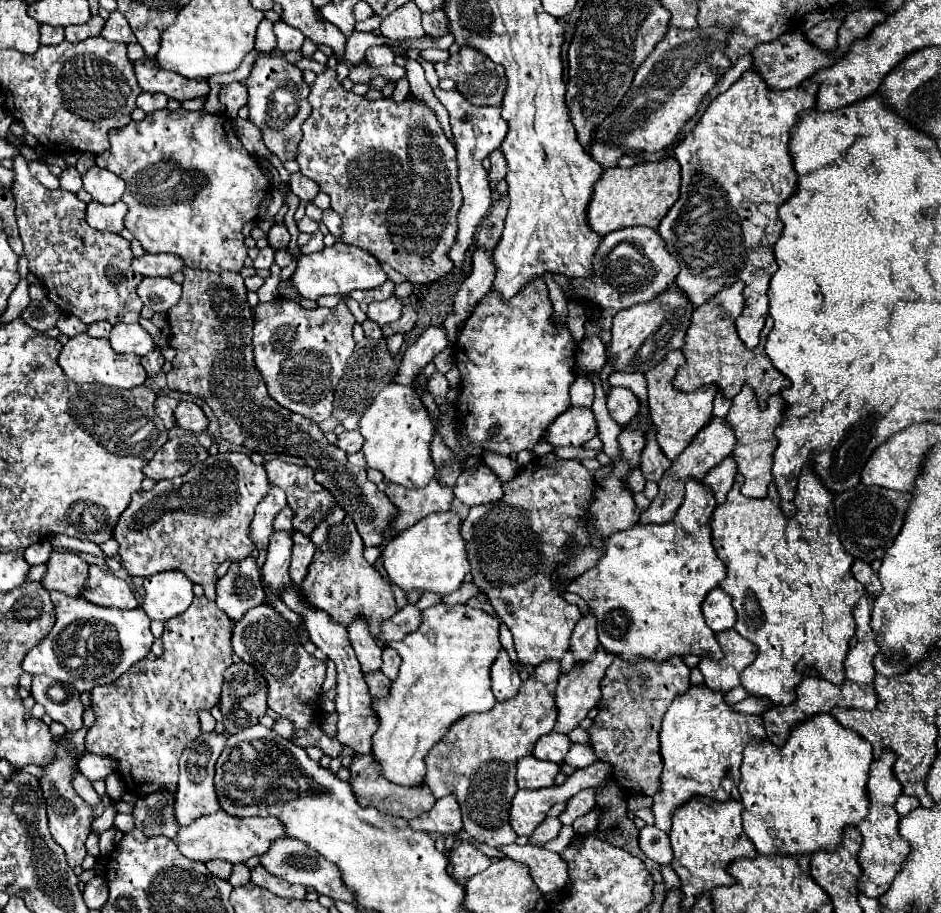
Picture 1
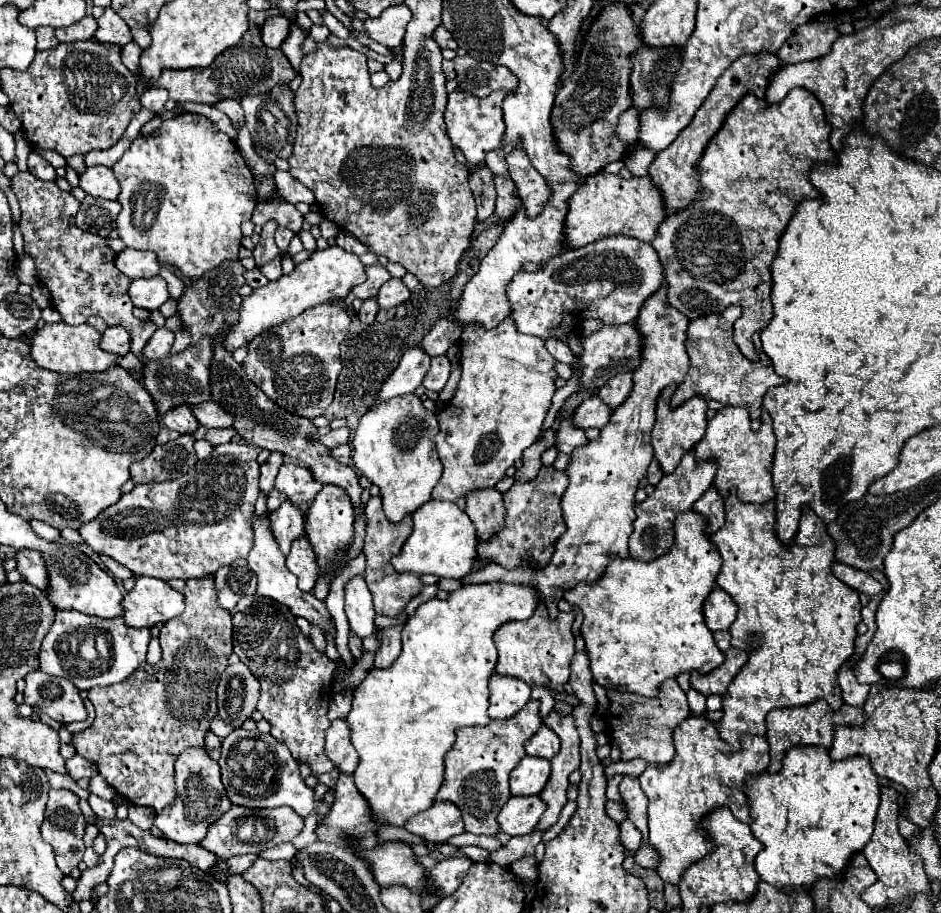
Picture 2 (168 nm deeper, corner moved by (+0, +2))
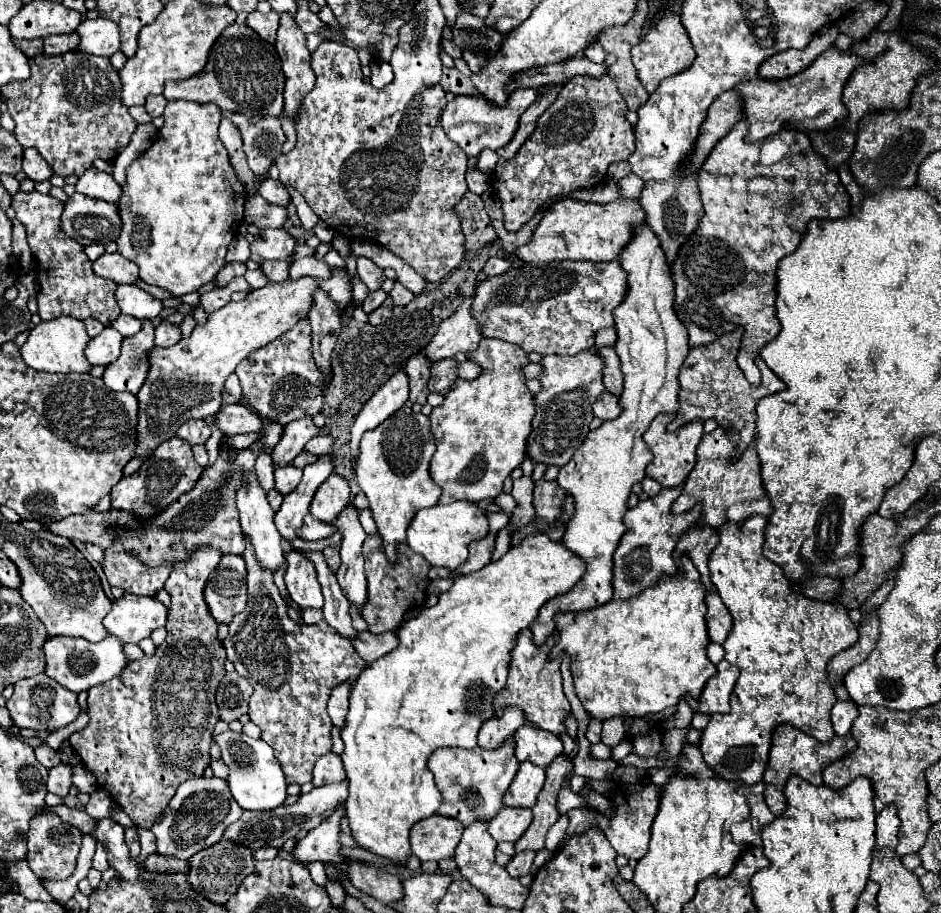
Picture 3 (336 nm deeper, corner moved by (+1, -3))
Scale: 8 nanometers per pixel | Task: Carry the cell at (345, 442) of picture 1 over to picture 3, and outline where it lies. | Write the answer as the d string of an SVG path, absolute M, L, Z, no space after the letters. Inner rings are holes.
M318 435L306 443L306 451L314 455L326 455L326 453L332 453L332 445L334 445L332 435Z

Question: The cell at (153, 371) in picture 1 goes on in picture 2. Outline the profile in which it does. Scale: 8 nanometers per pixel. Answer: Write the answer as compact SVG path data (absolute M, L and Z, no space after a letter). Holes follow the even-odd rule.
M159 328L155 330L155 334L151 336L149 340L149 346L147 346L147 358L153 360L153 358L163 358L169 354L171 346L173 346L173 332L167 330L167 328Z

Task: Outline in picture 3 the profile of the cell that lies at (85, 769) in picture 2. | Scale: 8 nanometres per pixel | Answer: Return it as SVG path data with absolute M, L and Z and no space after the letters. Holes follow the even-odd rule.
M60 763L58 767L50 769L46 785L48 785L50 793L66 797L68 791L70 791L70 787L72 787L72 767L66 765L66 763Z

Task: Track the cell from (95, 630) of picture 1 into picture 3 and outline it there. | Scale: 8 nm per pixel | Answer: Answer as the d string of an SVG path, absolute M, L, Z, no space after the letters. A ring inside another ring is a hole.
M50 637L44 643L44 655L46 655L46 675L56 679L62 687L82 693L96 685L106 683L112 677L118 677L122 669L130 663L124 653L124 643L116 637L106 637L100 643L90 643L82 637Z

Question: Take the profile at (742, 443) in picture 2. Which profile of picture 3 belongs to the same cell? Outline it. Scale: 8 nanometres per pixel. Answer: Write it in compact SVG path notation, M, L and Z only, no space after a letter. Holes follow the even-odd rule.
M714 429L712 433L704 435L698 445L698 461L688 475L688 481L680 493L680 497L674 501L672 509L674 513L684 513L694 507L694 503L702 503L702 523L710 523L712 527L722 527L726 521L740 523L742 519L760 513L764 517L770 517L774 507L772 501L762 485L760 475L760 461L758 453L754 449L754 443L744 453L738 453L740 435L734 429Z

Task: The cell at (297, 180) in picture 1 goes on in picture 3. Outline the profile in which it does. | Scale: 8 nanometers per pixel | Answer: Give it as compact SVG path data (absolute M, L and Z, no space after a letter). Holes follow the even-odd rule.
M268 177L268 179L260 185L260 195L262 195L266 201L276 203L276 205L288 207L288 205L292 203L292 197L290 197L288 189L286 189L280 181L276 181L276 179L272 179L272 177Z

